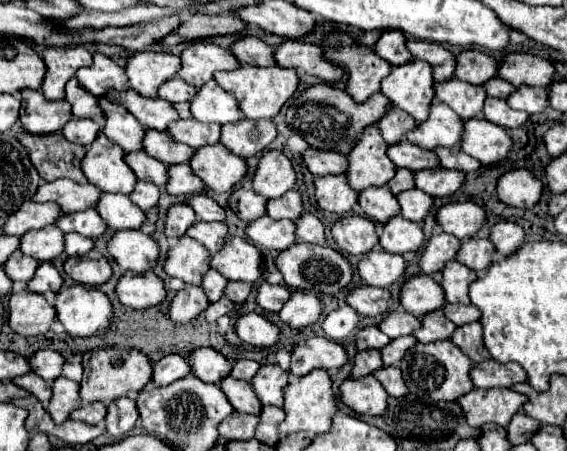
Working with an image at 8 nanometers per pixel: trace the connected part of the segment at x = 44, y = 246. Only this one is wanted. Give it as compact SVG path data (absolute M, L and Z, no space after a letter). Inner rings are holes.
M56 226L30 230L20 236L20 250L40 262L54 260L64 252L64 234Z

